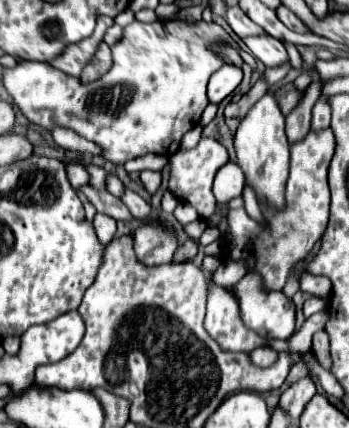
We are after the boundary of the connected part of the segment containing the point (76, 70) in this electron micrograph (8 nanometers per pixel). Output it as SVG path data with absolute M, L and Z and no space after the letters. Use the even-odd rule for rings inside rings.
M102 16L102 18L98 20L96 32L94 32L88 40L82 40L80 44L68 46L66 52L64 52L64 56L60 56L60 60L52 60L50 64L52 64L54 68L58 68L58 70L62 70L62 72L66 72L66 74L70 74L70 76L74 76L74 78L80 78L80 76L82 76L82 70L84 70L84 68L90 64L90 60L94 58L98 46L100 46L102 40L104 40L106 30L108 30L112 24L114 24L112 18Z

